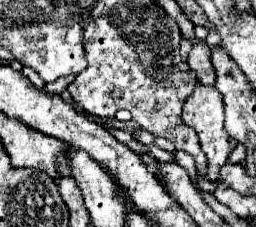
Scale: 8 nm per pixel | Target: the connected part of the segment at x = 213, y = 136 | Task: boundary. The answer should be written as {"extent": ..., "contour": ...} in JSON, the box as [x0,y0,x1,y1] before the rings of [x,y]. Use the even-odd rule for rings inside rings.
{"extent":[182,84,236,180],"contour":[[[198,84],[196,90],[192,92],[192,96],[188,96],[184,110],[182,110],[182,120],[186,126],[194,128],[198,138],[200,138],[200,146],[202,152],[208,158],[208,178],[210,180],[218,180],[218,172],[220,168],[226,164],[228,154],[236,148],[236,140],[230,138],[228,134],[224,134],[224,104],[220,98],[220,92],[214,86],[202,86]]]}

